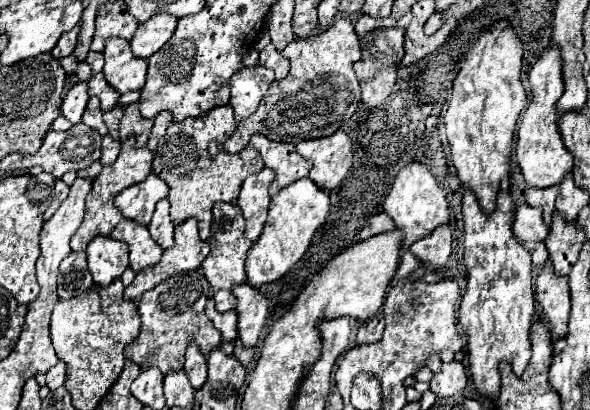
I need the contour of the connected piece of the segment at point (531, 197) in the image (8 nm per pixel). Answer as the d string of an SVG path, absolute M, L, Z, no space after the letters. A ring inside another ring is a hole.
M550 186L550 188L528 188L526 190L526 202L532 204L532 206L542 208L544 220L550 224L552 212L554 212L556 194L558 194L558 186Z

